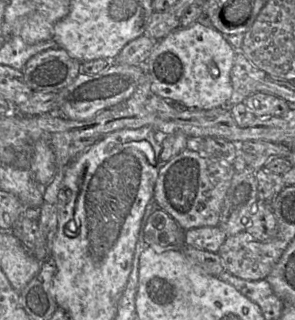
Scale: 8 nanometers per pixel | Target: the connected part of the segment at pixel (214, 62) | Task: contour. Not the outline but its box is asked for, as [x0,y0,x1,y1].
[145,18,236,109]

